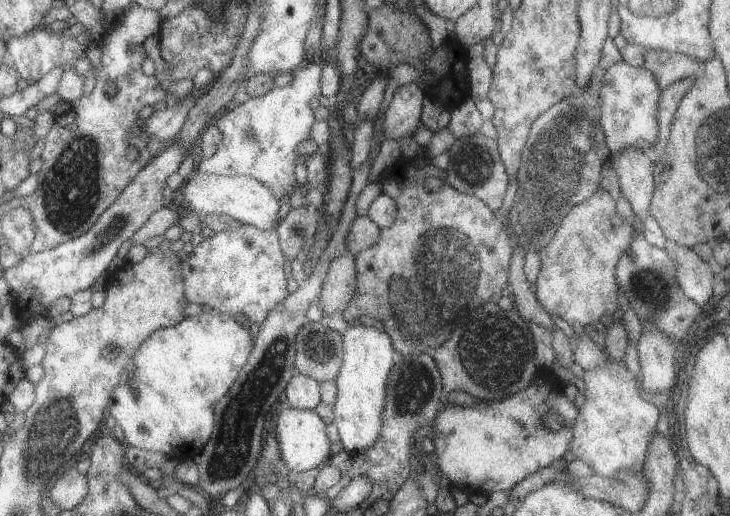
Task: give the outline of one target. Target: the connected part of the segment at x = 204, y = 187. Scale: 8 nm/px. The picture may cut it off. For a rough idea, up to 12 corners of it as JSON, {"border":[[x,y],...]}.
{"border":[[201,174],[183,208],[273,230],[279,200],[249,176]]}

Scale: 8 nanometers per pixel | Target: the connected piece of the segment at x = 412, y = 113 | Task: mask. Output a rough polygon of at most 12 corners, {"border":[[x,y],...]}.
{"border":[[419,84],[395,90],[381,122],[389,142],[421,124]]}

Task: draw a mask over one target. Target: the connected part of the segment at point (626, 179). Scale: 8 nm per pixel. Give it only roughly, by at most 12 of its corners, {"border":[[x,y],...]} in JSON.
{"border":[[637,148],[609,156],[621,198],[643,222],[655,192],[653,164]]}

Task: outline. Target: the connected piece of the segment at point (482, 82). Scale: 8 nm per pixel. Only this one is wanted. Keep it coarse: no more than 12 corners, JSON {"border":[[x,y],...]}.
{"border":[[483,42],[467,50],[471,100],[487,98],[491,68]]}

